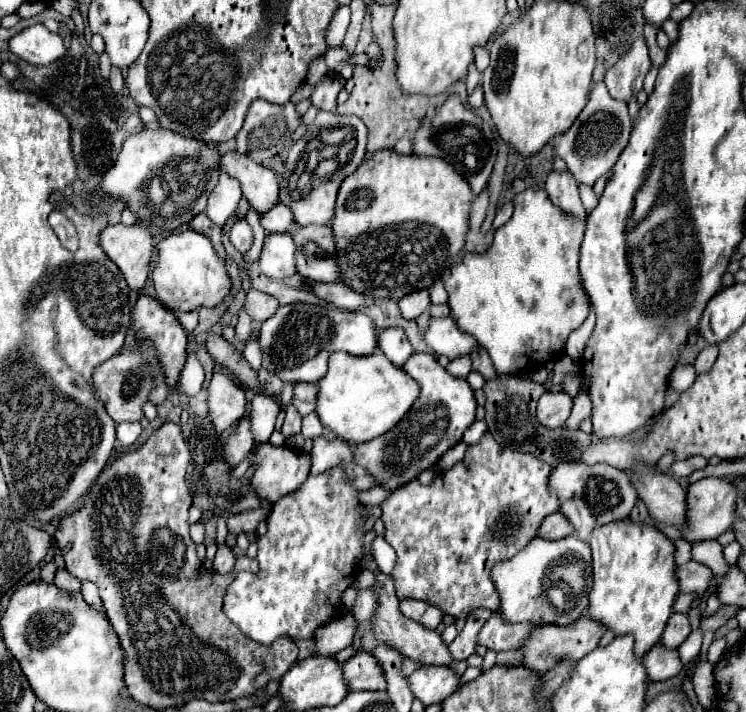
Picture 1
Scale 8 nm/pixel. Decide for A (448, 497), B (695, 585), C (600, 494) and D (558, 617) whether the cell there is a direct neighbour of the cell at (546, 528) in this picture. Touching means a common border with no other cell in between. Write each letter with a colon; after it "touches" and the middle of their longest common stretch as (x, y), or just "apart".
A: touches (543, 519)
B: apart
C: touches (568, 520)
D: touches (554, 539)

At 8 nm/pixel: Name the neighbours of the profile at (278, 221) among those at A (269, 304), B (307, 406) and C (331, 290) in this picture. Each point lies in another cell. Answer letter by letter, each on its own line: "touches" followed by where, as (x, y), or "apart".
A: apart
B: apart
C: apart

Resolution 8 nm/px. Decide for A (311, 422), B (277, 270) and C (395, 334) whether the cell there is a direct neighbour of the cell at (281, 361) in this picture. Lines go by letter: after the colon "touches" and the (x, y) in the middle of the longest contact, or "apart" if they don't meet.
A: apart
B: apart
C: touches (375, 338)

